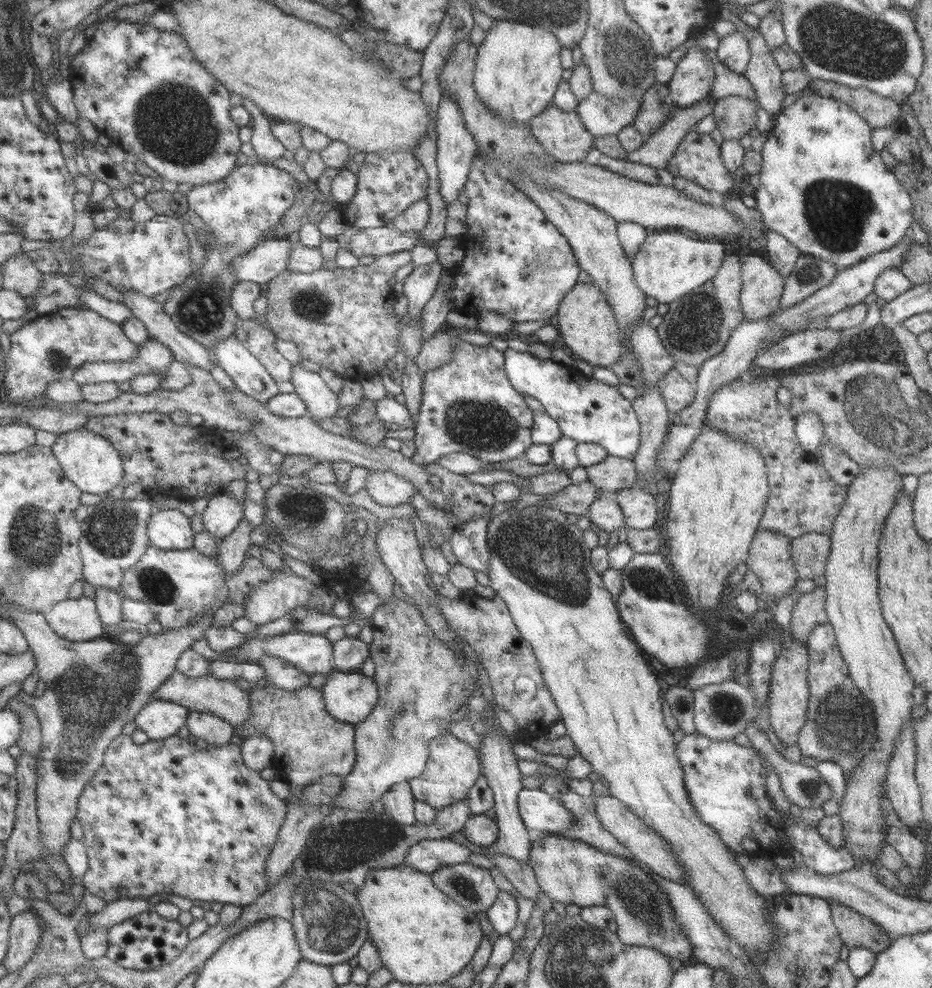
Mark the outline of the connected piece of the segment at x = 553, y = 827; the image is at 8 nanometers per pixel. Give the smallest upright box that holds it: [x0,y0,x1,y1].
[517,788,572,835]

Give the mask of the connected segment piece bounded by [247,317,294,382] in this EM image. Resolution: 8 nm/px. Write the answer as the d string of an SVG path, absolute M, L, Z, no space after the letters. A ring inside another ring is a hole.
M257 317L251 319L251 331L247 335L248 349L267 367L276 381L292 382L294 364L275 348L276 340L279 338L273 333L275 334L270 326L261 326Z

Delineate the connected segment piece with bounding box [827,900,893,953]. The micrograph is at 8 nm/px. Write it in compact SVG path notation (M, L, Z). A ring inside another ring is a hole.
M827 900L832 923L847 948L863 947L878 953L889 946L893 936L867 917L834 900Z

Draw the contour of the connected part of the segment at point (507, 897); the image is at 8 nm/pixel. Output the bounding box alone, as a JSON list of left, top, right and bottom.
[485,891,519,935]

